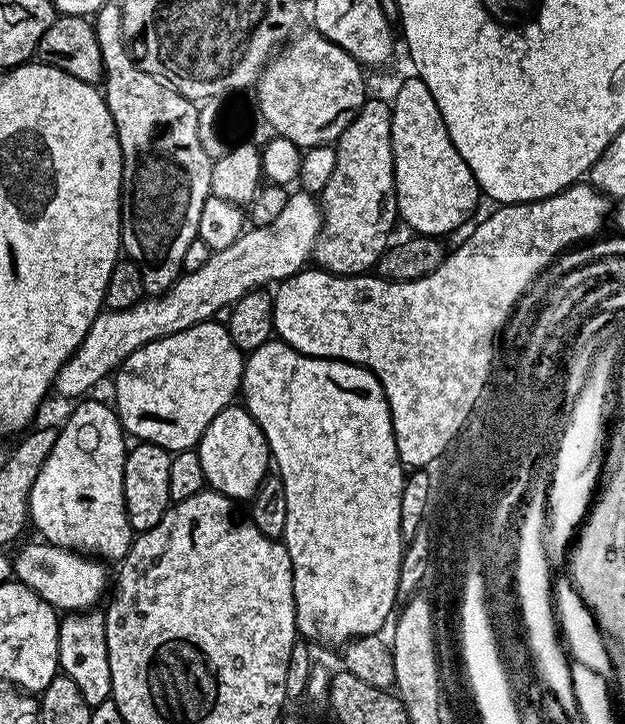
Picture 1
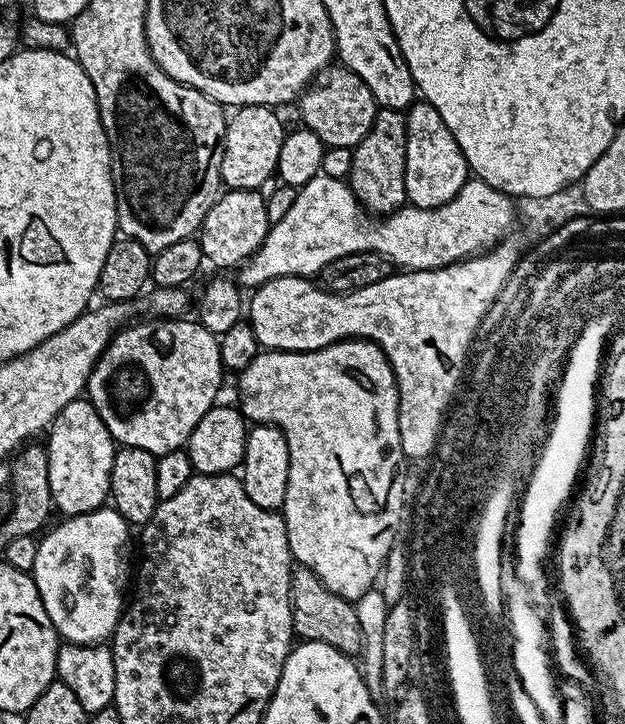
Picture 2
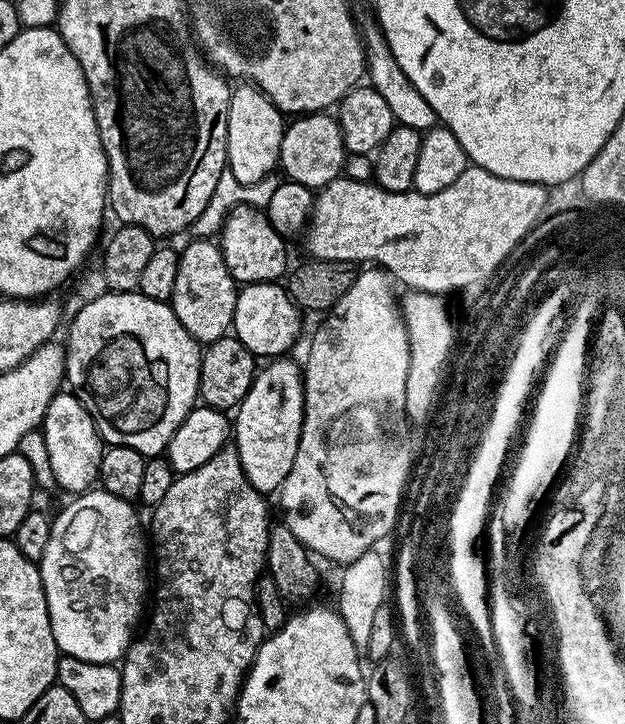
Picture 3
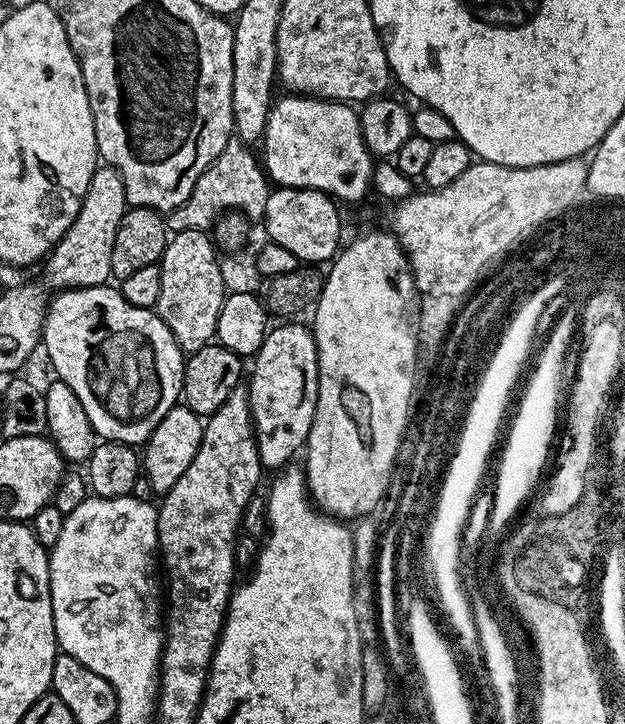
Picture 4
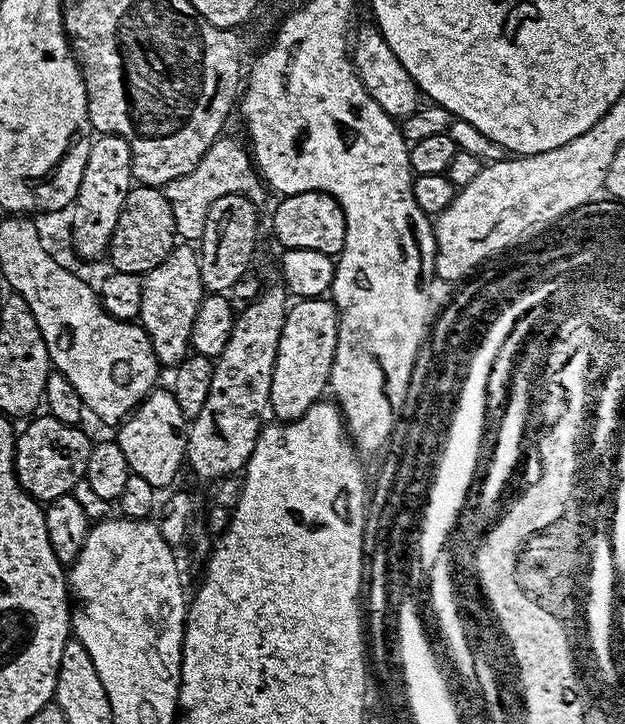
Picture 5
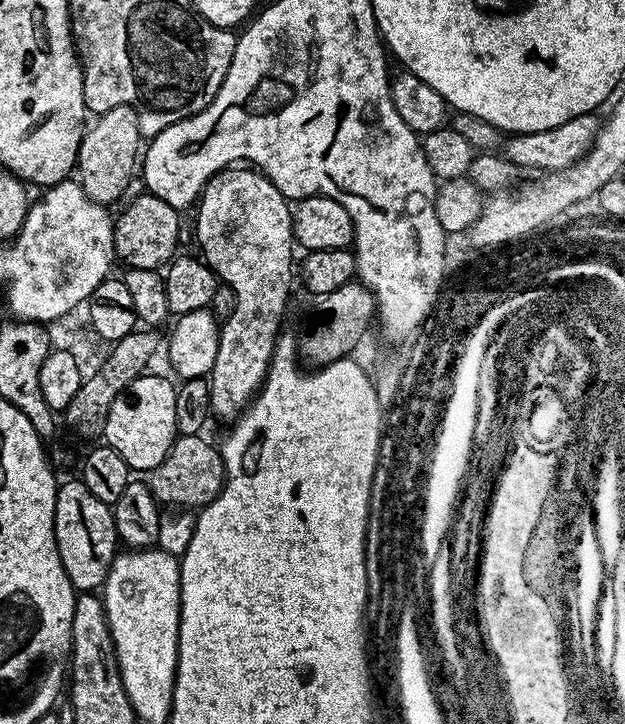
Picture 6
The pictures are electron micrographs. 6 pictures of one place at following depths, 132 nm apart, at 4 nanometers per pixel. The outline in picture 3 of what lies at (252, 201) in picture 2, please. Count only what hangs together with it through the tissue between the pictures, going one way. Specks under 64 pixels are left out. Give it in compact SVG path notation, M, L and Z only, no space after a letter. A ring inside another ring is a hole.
M240 204L229 212L219 230L218 243L226 270L230 270L237 285L270 284L279 281L289 271L285 237L280 236L274 226L270 226L267 215L259 208Z

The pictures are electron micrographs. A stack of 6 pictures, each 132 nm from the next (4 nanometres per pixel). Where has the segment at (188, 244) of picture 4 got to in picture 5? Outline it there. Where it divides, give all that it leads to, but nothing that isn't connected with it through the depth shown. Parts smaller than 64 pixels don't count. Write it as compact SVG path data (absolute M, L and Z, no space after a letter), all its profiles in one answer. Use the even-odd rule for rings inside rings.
M177 246L166 258L166 262L144 273L142 279L142 310L138 323L150 338L157 362L165 369L175 370L190 354L192 327L206 295L197 253Z

